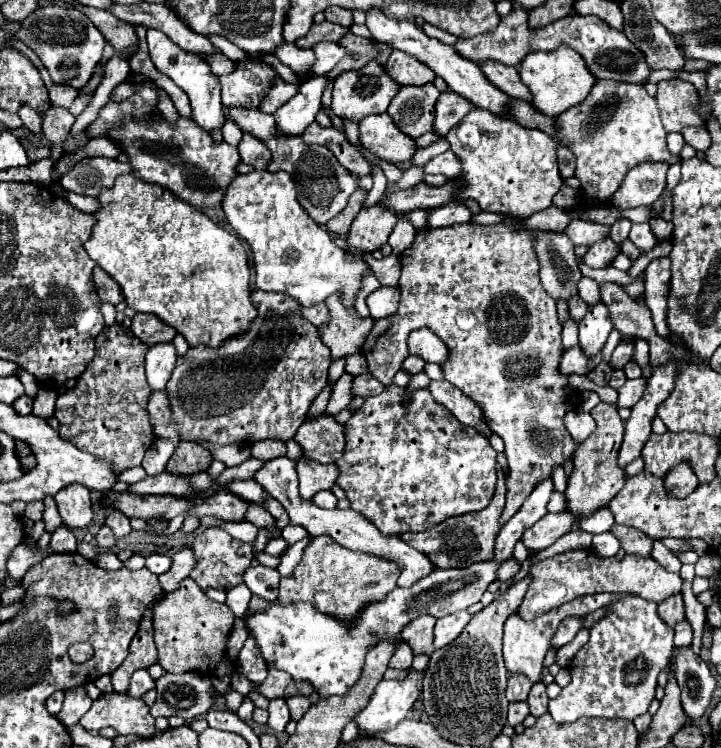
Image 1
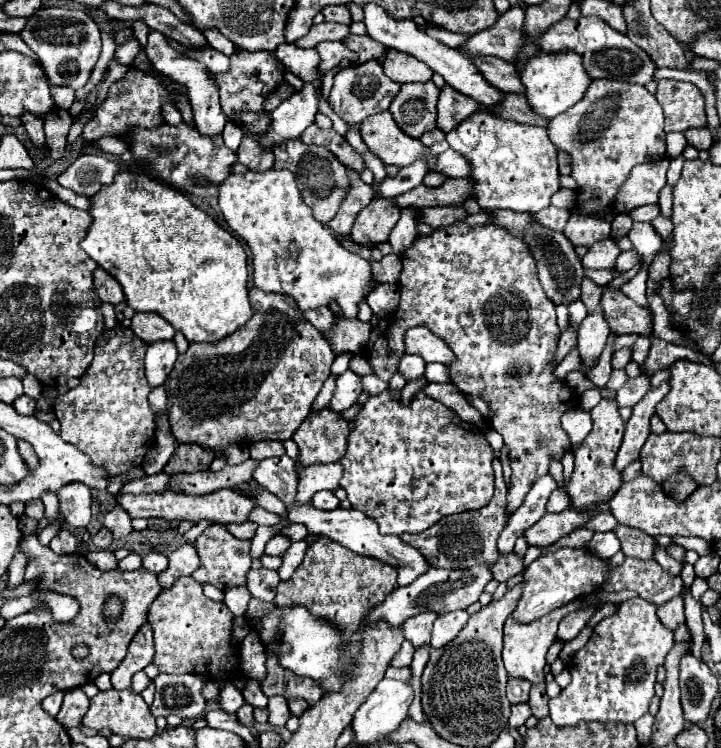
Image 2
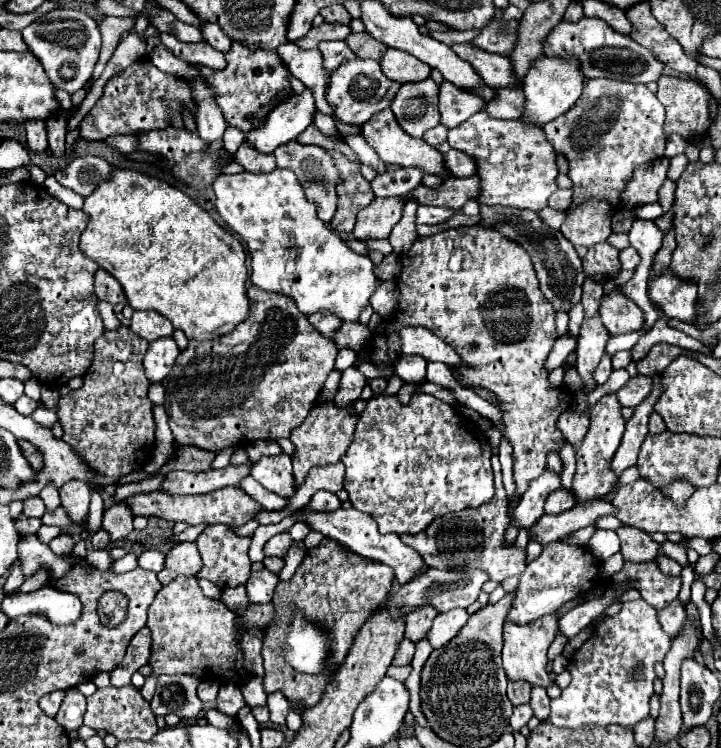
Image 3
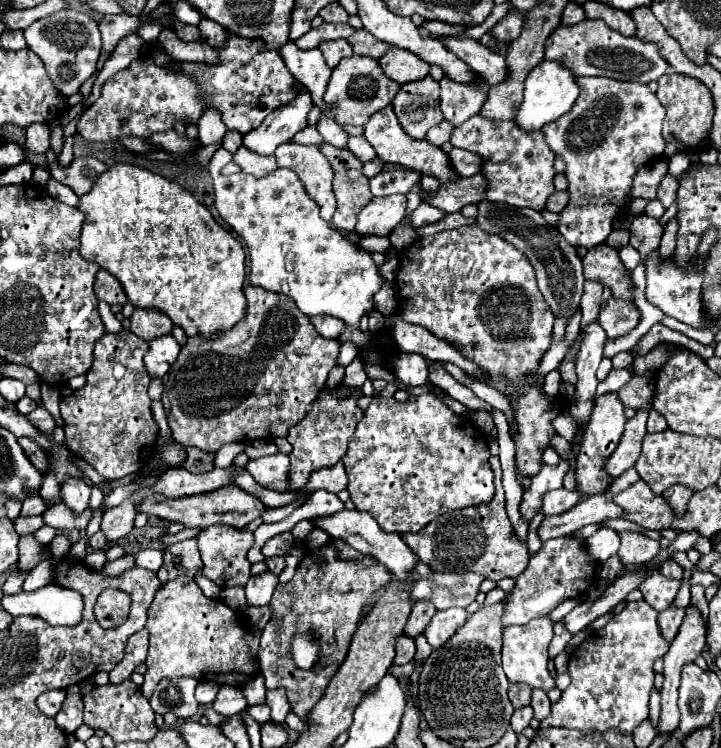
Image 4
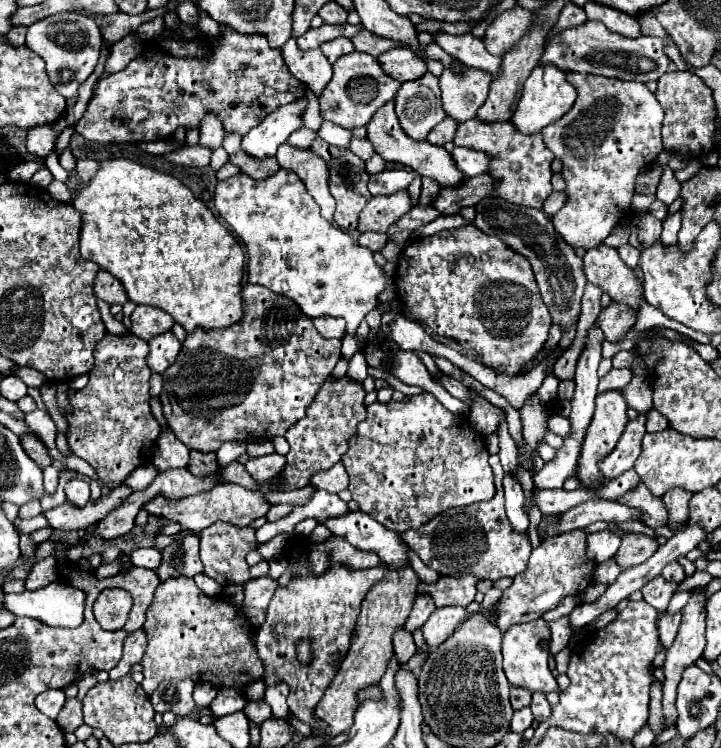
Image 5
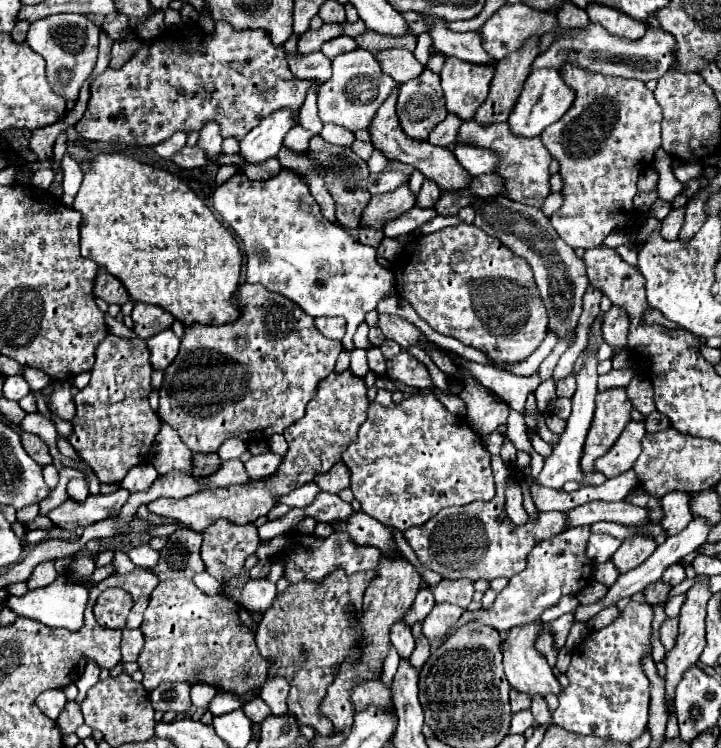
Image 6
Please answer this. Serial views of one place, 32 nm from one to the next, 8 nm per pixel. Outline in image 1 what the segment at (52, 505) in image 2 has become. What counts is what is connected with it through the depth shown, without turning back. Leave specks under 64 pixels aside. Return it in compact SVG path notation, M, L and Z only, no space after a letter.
M44 498L44 504L46 504L46 510L44 510L42 520L44 520L46 532L52 534L52 532L62 524L62 520L60 520L60 514L58 514L58 508L56 508L54 498Z

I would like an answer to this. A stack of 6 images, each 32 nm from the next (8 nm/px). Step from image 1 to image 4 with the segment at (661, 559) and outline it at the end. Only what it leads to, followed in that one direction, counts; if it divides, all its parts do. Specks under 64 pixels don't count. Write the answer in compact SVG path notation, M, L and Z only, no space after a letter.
M666 560L662 566L660 566L660 572L668 578L676 578L676 580L682 580L682 568L674 562L674 560Z

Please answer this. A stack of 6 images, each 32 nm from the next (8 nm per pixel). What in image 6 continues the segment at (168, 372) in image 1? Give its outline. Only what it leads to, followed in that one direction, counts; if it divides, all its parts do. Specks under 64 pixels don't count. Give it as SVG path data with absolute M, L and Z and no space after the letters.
M166 330L166 332L160 332L152 338L148 338L146 344L148 344L148 350L150 350L152 368L164 370L176 358L178 348L180 348L180 338L172 330Z

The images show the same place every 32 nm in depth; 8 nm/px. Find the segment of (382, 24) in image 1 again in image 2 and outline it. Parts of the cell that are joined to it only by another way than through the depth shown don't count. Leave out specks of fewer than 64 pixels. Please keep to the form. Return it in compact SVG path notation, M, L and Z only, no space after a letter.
M366 4L366 6L364 6L364 24L366 24L366 28L368 28L368 34L370 34L376 42L384 44L386 48L394 48L394 50L406 52L406 54L418 58L420 62L428 64L434 72L438 72L438 74L446 80L446 84L450 84L454 90L462 92L464 96L476 100L480 106L492 110L494 104L500 104L500 100L502 100L504 94L502 94L498 88L490 86L490 84L484 80L484 76L482 76L480 70L472 64L472 60L464 58L456 48L450 48L450 46L446 46L446 44L430 38L426 32L420 32L418 26L416 26L412 20L394 20L394 18L390 18L390 16L384 12L384 8L380 8L380 6L376 6L376 4Z

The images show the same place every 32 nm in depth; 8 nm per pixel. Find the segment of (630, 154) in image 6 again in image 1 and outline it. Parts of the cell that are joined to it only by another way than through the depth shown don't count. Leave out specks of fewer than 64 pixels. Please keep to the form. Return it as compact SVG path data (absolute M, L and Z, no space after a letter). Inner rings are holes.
M598 80L592 88L590 96L582 100L578 106L572 106L568 112L562 112L556 118L556 138L566 142L566 146L576 156L576 178L582 182L582 194L586 204L608 204L612 194L620 188L624 176L630 168L642 162L680 162L680 154L672 154L666 146L666 132L662 128L662 120L658 114L656 100L646 94L642 84L628 84L628 82L612 82L612 80ZM572 220L564 232L568 234L568 238L570 238L574 244L590 246L590 244L594 244L596 240L608 236L608 226L594 224L594 222L586 222L586 220Z

